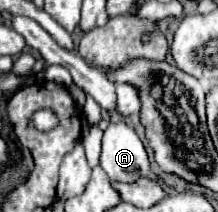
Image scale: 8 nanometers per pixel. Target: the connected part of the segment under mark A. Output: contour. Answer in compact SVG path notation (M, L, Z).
M110 122L106 128L100 166L114 182L134 182L142 176L150 176L146 148L126 122Z

